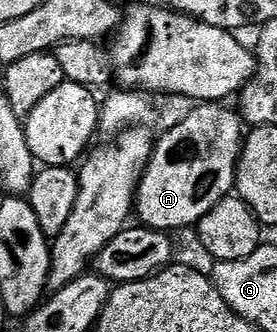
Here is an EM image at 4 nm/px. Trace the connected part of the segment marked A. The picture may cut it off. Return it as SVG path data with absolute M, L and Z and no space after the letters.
M219 102L193 107L196 108L181 123L155 140L148 168L136 188L135 218L156 231L177 233L183 227L195 228L218 201L233 194L236 186L236 164L246 138L241 116Z

